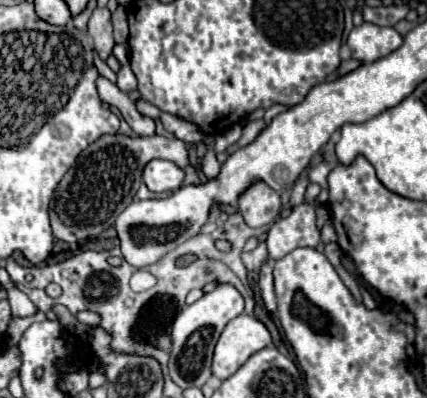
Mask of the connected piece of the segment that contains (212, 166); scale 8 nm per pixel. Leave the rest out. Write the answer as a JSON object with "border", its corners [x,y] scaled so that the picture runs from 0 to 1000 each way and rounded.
{"border":[[[478,339],[473,359],[482,364],[482,384],[478,384],[478,394],[473,394],[473,435],[496,450],[496,445],[506,445],[511,430],[515,430],[515,410],[511,410],[506,379],[501,379],[501,344],[482,344],[482,339]]]}

